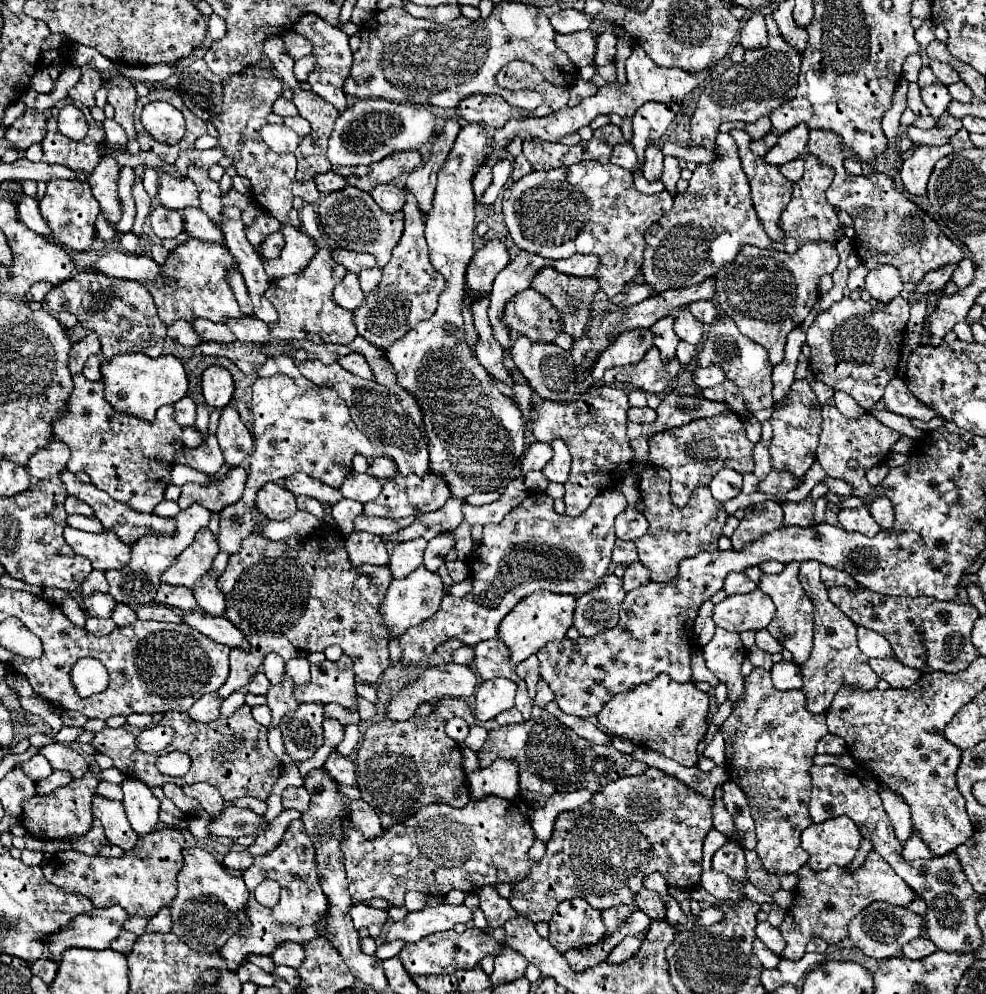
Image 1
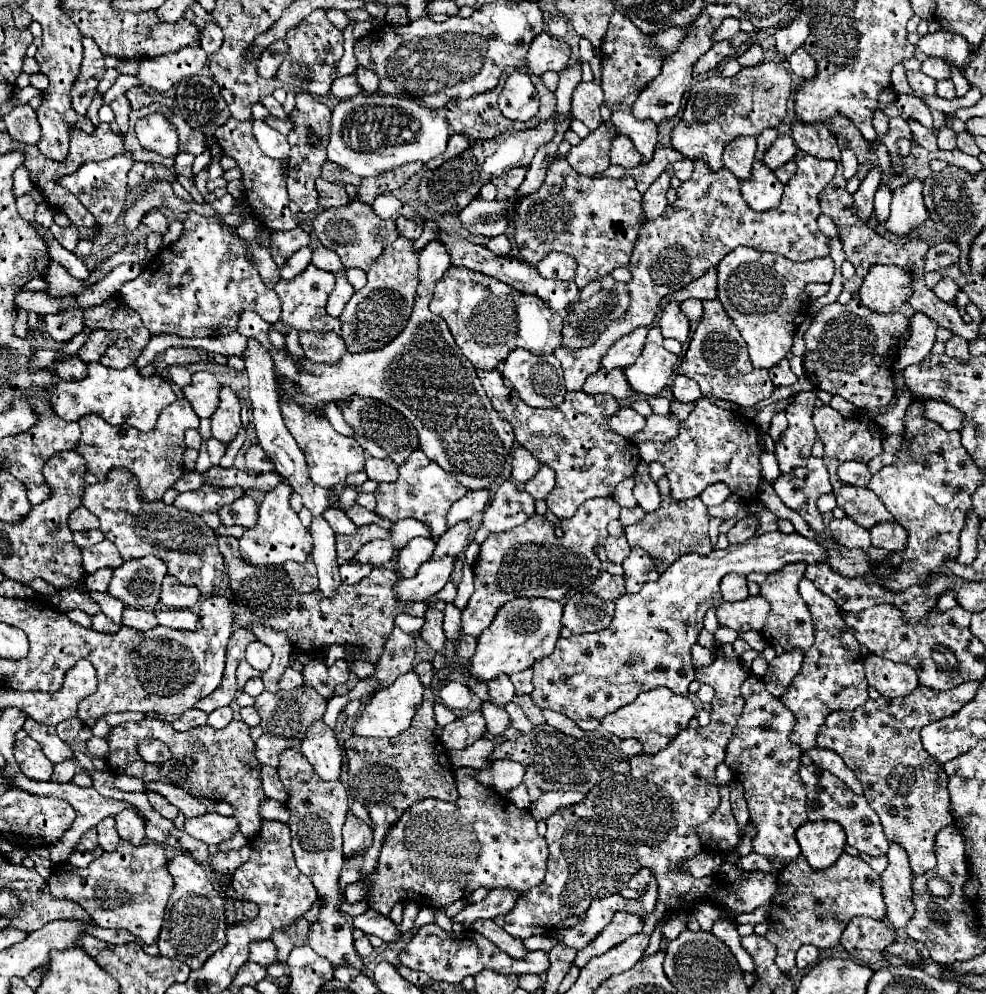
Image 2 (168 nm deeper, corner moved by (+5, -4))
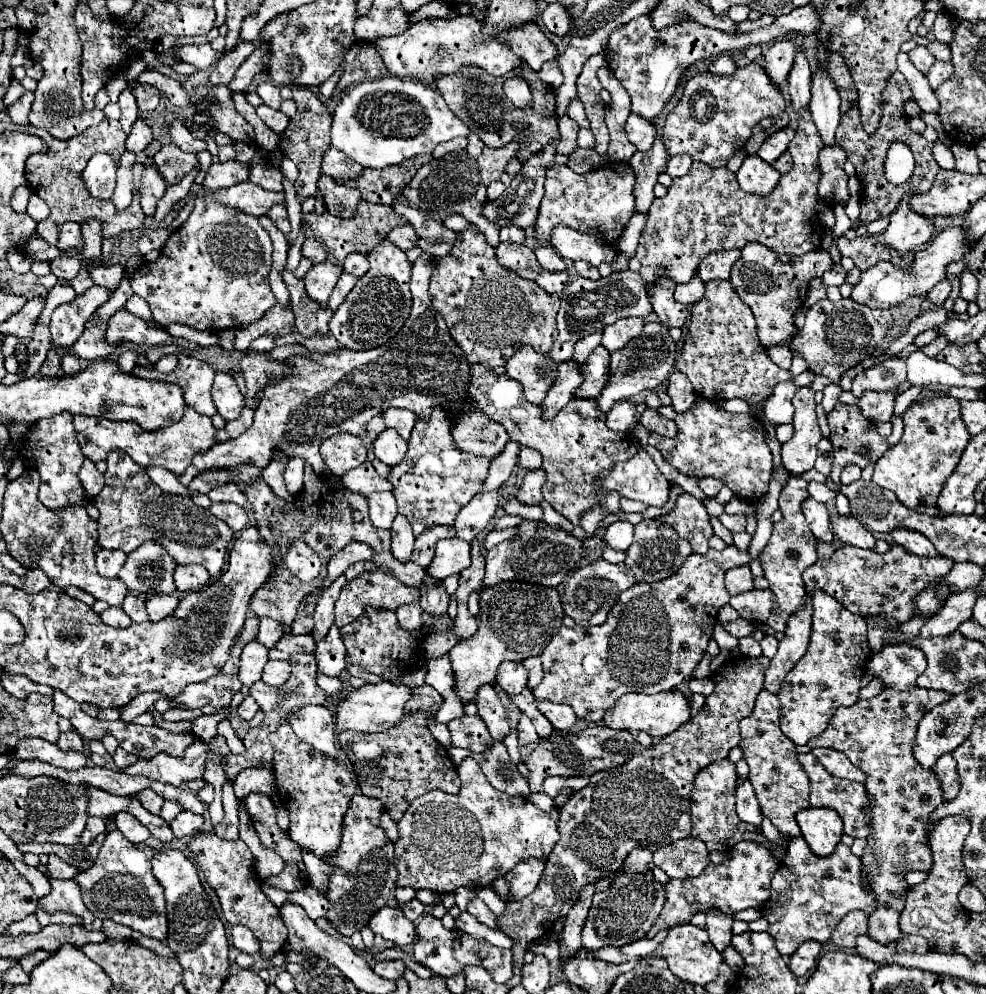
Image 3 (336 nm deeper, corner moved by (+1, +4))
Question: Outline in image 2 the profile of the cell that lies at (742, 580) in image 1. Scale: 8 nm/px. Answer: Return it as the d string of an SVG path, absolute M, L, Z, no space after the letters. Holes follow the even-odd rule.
M727 574L721 580L721 594L725 602L737 602L737 600L745 600L749 596L747 592L747 580L739 574Z

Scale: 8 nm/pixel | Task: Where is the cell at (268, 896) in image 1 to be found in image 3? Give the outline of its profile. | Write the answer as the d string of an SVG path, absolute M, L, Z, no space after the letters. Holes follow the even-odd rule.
M201 832L189 842L189 850L193 852L195 864L201 868L205 880L209 886L213 886L219 894L221 906L223 906L223 916L229 924L241 924L253 930L257 940L261 942L261 958L269 960L273 958L283 942L287 940L287 928L281 922L275 906L261 890L261 884L257 884L257 874L253 868L253 854L249 846L243 840L233 840L227 842L213 832Z

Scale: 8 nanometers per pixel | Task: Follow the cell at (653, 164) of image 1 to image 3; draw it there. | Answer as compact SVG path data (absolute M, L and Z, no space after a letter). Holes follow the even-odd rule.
M801 6L795 8L791 14L777 18L771 26L759 28L747 34L731 34L713 30L707 26L701 26L693 20L687 20L677 26L655 30L651 20L647 16L639 16L635 20L629 20L629 24L617 28L613 36L609 36L609 44L605 50L607 66L613 72L613 76L621 82L621 86L631 96L631 112L653 122L657 114L663 110L667 100L673 96L679 76L687 66L701 58L717 58L723 52L735 52L739 48L751 46L751 44L767 44L777 38L783 38L789 32L801 32L801 34L815 34L819 28L819 16L815 14L813 6Z

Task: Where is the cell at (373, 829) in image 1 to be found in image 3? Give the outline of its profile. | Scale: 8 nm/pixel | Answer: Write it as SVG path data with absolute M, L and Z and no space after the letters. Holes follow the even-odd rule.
M355 794L343 820L341 846L337 848L335 856L327 860L329 864L333 864L335 872L329 878L327 898L331 900L331 908L325 916L345 936L351 936L353 932L361 930L379 908L397 906L395 900L397 870L393 860L393 842L379 826L381 812L383 812L383 804L379 800L367 798L363 794Z

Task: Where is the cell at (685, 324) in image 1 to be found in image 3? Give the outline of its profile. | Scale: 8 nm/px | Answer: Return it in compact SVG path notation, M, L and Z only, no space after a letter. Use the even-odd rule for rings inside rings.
M661 278L651 288L651 304L653 304L653 312L657 314L657 318L663 326L683 328L687 324L689 310L673 298L673 288L675 288L673 280Z

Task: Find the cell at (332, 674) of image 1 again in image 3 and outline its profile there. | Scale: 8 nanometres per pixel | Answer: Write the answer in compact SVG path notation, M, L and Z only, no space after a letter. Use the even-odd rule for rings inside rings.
M331 626L323 642L317 642L315 650L317 672L325 676L339 676L347 666L347 652L337 626Z

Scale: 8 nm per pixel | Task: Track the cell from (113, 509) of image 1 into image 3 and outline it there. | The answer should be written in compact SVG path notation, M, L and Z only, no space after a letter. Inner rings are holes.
M113 450L109 454L105 486L93 502L101 512L97 520L101 548L115 548L129 554L145 540L157 540L177 564L201 564L211 572L211 578L221 576L233 530L209 510L193 504L189 496L163 492L131 456L125 456L125 452Z

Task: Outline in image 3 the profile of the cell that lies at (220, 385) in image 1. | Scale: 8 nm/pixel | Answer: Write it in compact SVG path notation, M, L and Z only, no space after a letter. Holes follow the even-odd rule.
M181 356L177 368L169 374L161 374L155 368L151 368L151 370L133 368L133 374L141 376L141 378L151 378L151 380L175 382L183 388L187 406L195 408L199 414L205 414L205 416L213 416L217 412L215 404L211 400L211 386L213 386L215 370L207 362L201 362L191 356Z

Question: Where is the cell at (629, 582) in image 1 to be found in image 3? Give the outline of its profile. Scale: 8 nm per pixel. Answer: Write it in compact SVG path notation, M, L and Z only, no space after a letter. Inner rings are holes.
M643 520L635 526L635 538L629 550L625 552L625 564L631 566L637 582L659 582L679 570L679 566L685 562L685 558L691 554L691 546L687 540L679 538L673 528L667 524L655 524L653 520Z

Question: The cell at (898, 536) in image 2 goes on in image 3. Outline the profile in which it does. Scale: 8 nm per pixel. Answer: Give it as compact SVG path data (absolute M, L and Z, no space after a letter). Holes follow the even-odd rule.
M897 528L889 532L889 538L903 546L907 552L917 556L937 556L937 550L933 548L933 542L927 536L921 536L919 532L909 532L907 528Z

